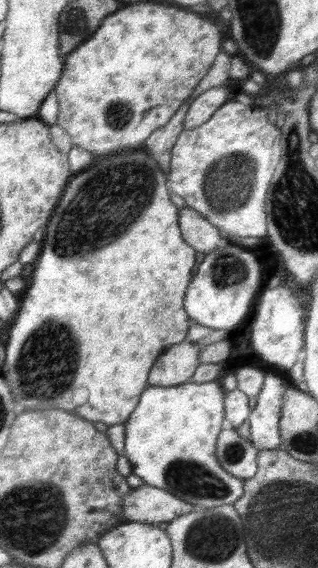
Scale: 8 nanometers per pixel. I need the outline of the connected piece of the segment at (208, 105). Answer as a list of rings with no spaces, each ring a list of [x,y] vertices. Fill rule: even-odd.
[[[222,85],[212,87],[208,91],[204,91],[202,95],[198,95],[195,100],[191,101],[186,116],[184,116],[183,129],[194,129],[194,127],[200,127],[204,121],[208,121],[208,118],[212,117],[212,113],[216,113],[216,110],[228,101],[229,93],[228,87]]]

